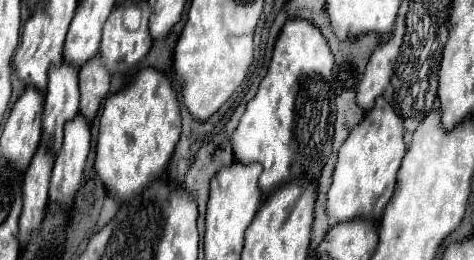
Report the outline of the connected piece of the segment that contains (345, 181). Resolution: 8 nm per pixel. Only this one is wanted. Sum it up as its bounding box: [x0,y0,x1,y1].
[326,97,406,223]

